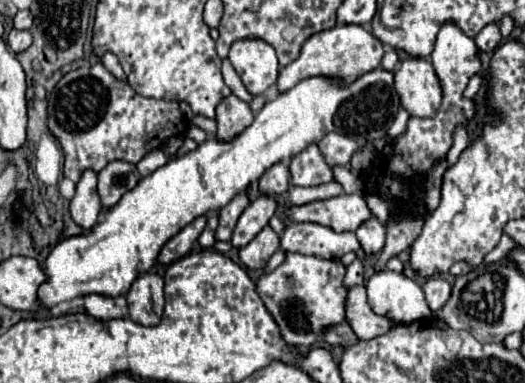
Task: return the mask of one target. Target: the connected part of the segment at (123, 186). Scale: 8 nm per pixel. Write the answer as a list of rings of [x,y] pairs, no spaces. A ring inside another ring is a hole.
[[[112,161],[98,173],[98,193],[104,207],[116,205],[118,197],[122,193],[134,189],[134,185],[140,181],[136,165],[128,161]]]

